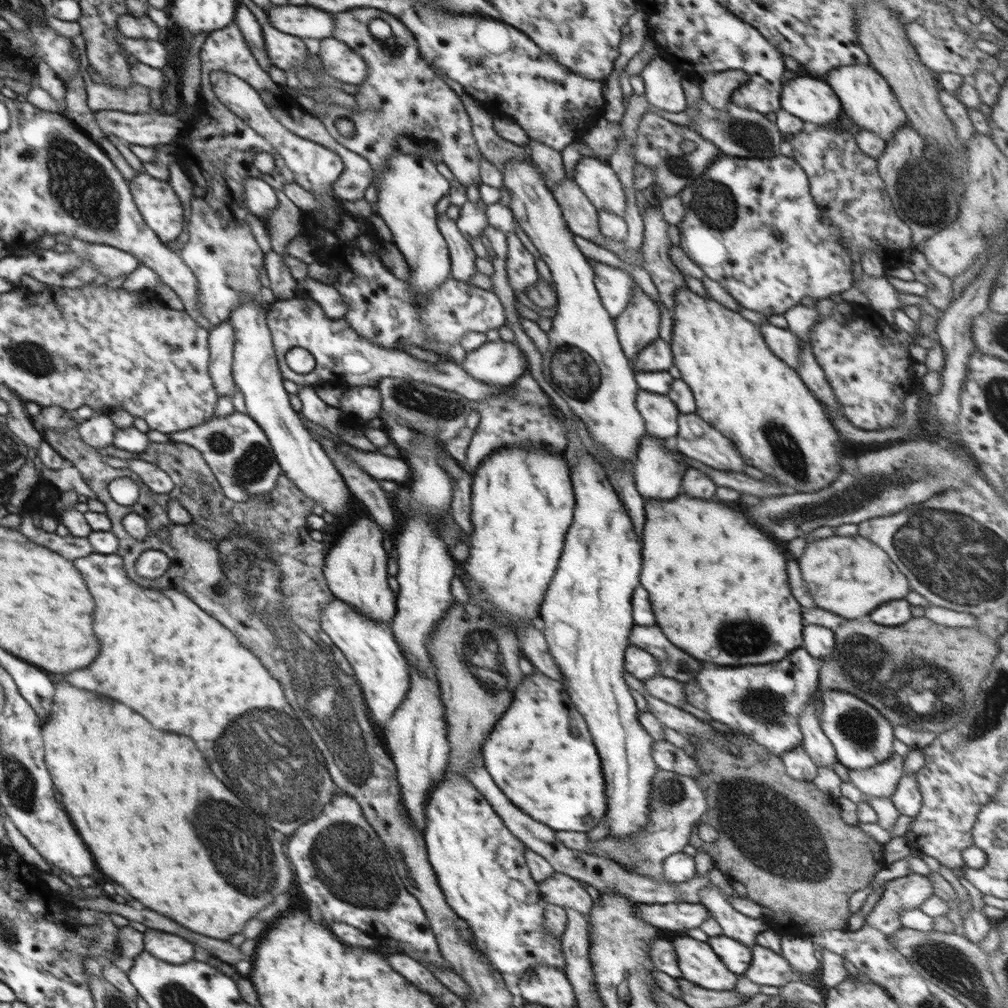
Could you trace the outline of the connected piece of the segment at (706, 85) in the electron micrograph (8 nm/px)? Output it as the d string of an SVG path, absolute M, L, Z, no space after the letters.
M726 70L720 73L704 73L700 79L702 98L716 111L726 110L731 103L732 92L742 86L744 73L740 70Z

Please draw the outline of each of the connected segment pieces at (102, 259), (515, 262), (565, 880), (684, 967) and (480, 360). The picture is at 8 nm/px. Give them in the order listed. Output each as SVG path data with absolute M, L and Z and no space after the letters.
M78 238L69 239L68 244L74 254L89 260L98 274L110 279L126 276L141 265L133 254L107 244L87 243Z
M507 232L508 257L506 263L507 279L513 290L527 294L527 288L539 282L540 275L534 264L535 256L519 239L516 232Z
M554 871L550 877L537 885L540 898L545 904L554 904L563 909L572 908L587 920L590 918L593 907L592 898L586 889L580 886L580 880Z
M680 935L671 940L682 978L710 990L732 991L739 975L726 968L707 943Z
M486 341L480 348L466 354L461 365L481 383L510 387L529 369L527 358L514 342Z

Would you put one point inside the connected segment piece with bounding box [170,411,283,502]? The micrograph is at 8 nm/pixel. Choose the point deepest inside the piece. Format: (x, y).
(237, 450)

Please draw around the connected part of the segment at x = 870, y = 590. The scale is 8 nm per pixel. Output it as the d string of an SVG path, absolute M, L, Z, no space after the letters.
M858 534L833 535L832 538L814 540L798 558L802 578L808 586L816 606L844 618L860 618L888 600L900 600L910 592L910 584L897 565L871 540Z

